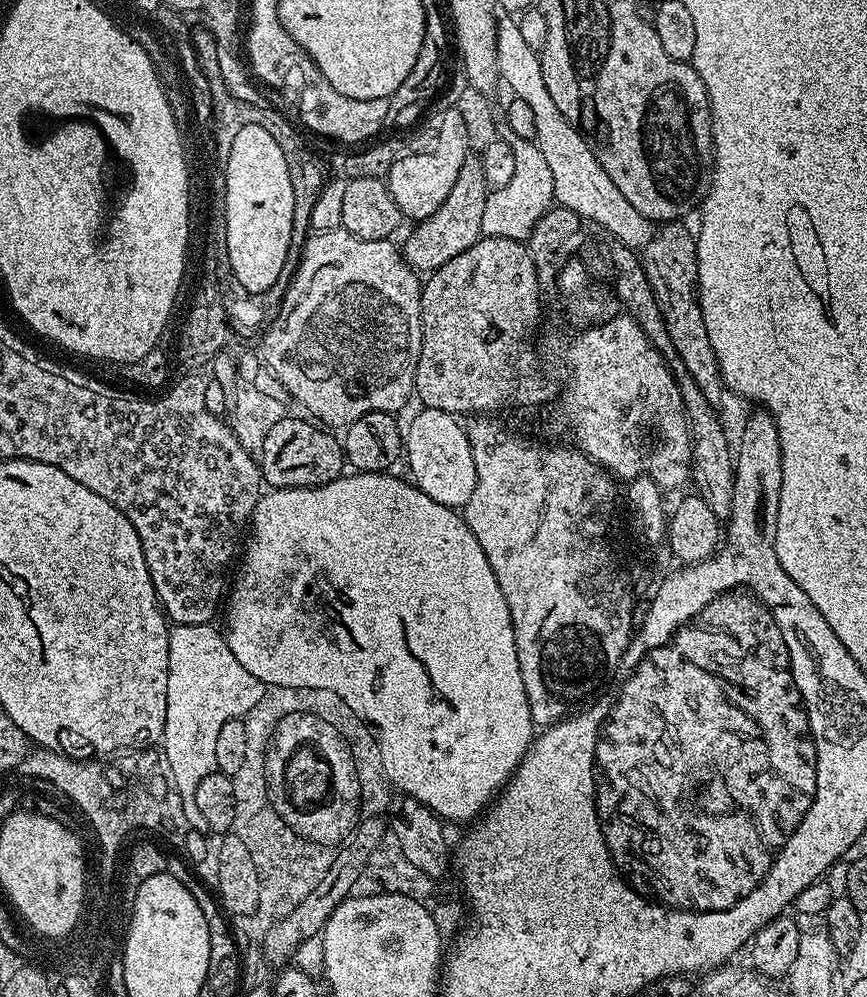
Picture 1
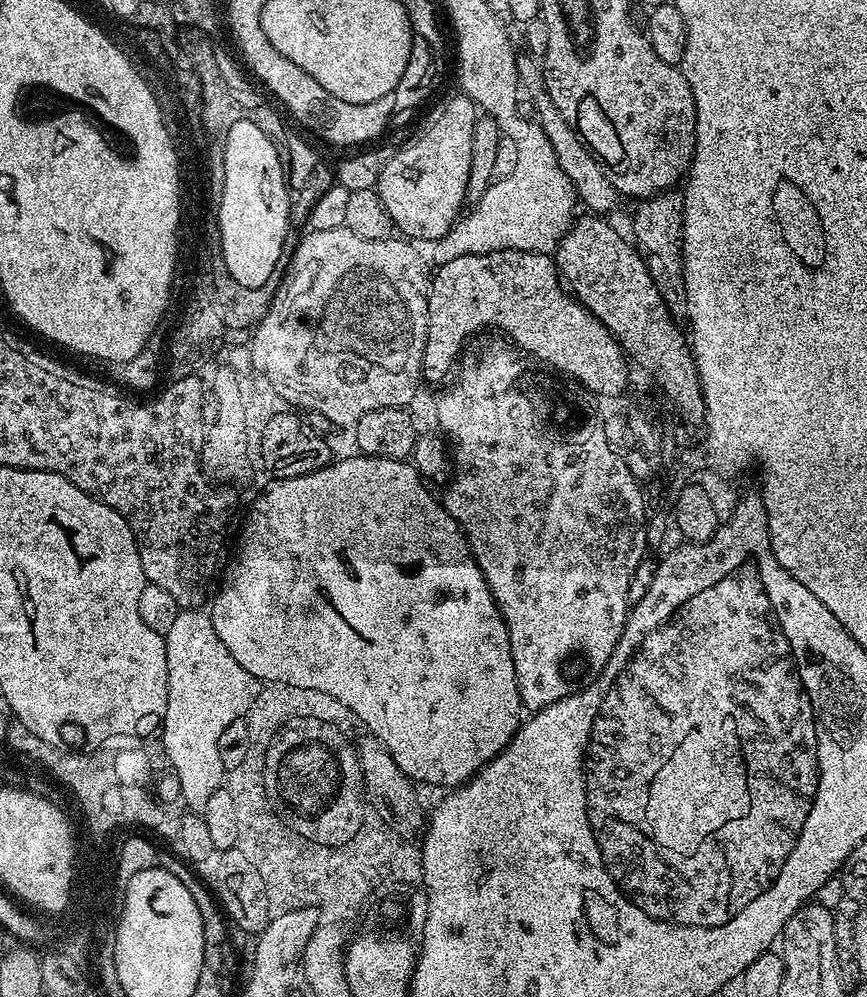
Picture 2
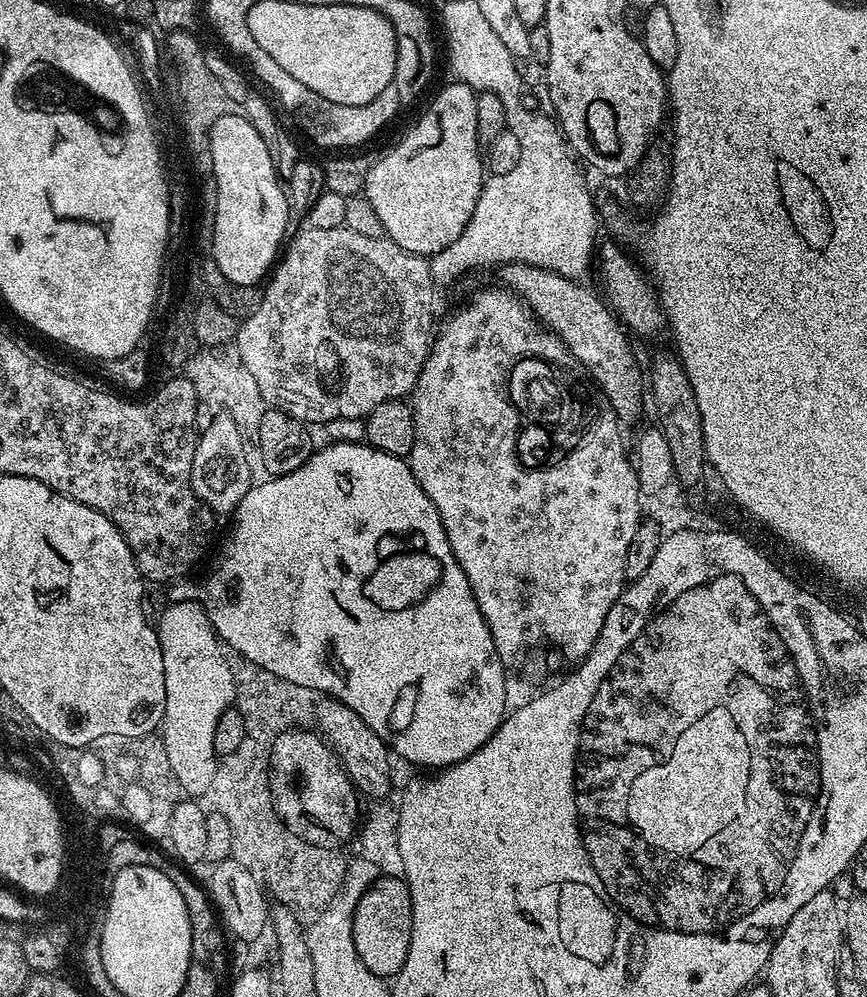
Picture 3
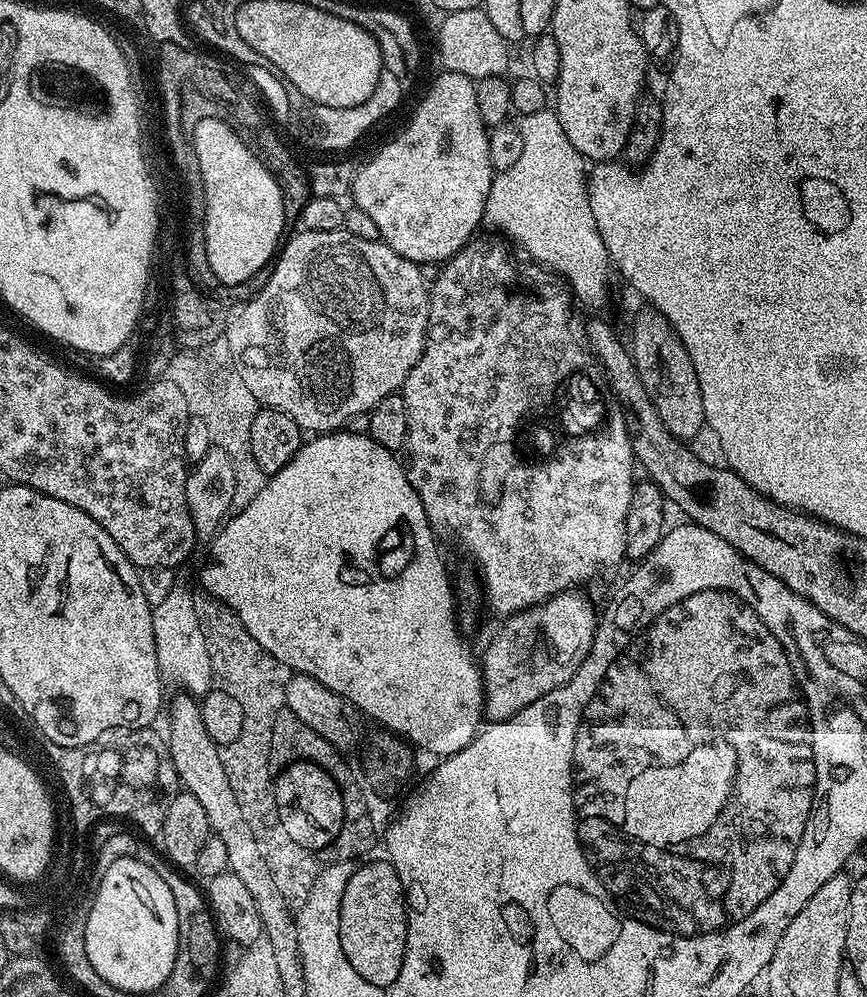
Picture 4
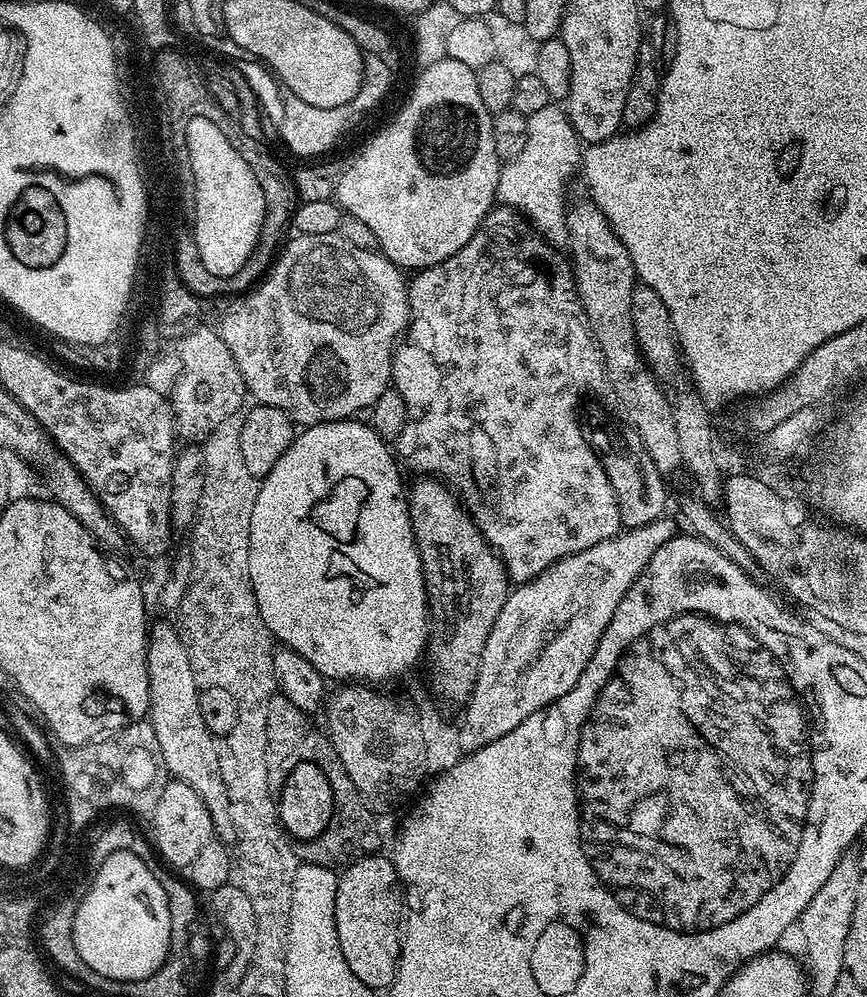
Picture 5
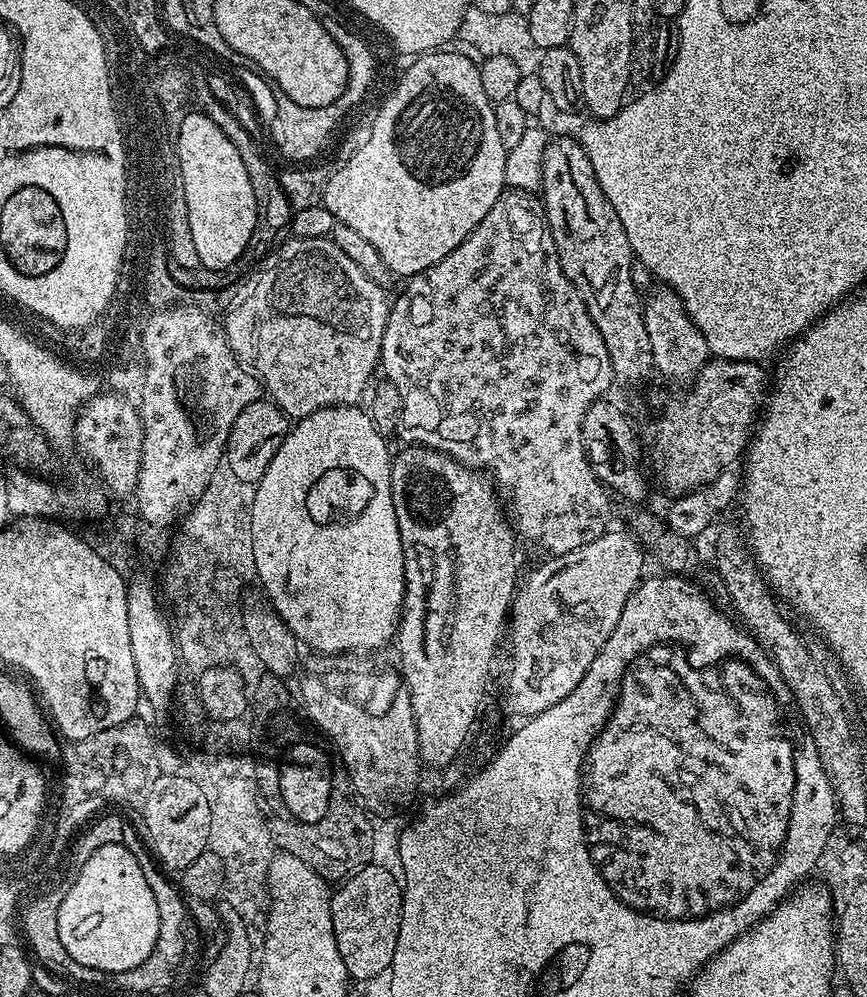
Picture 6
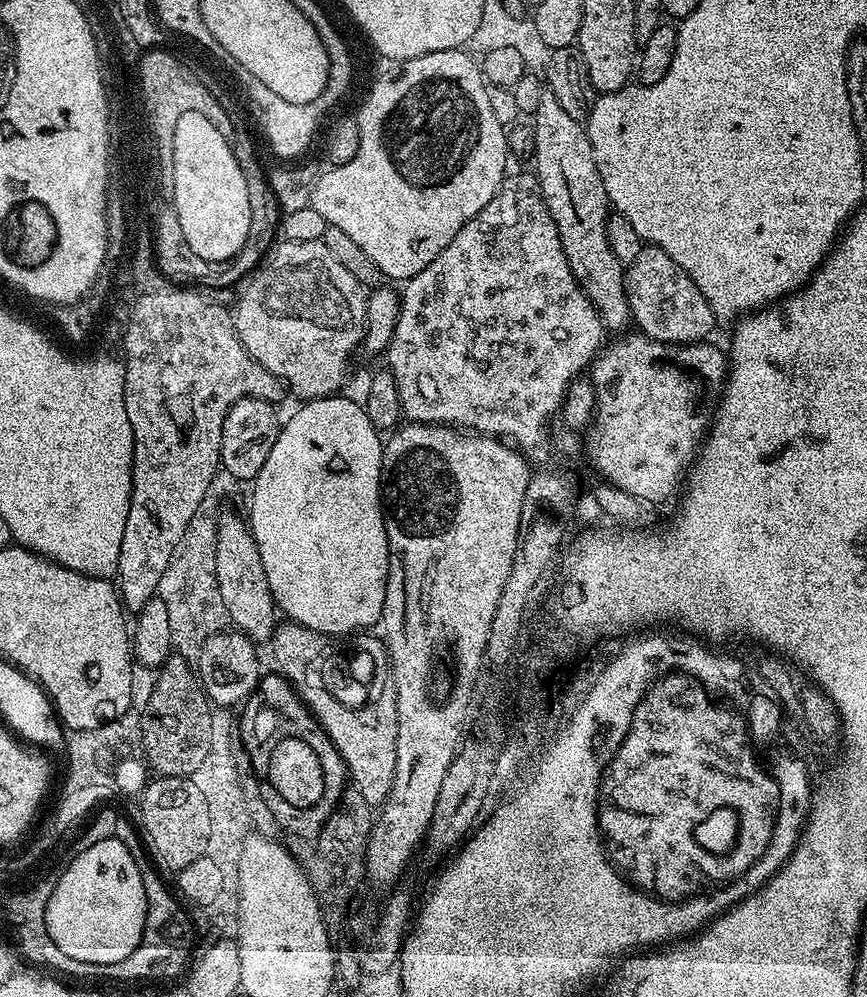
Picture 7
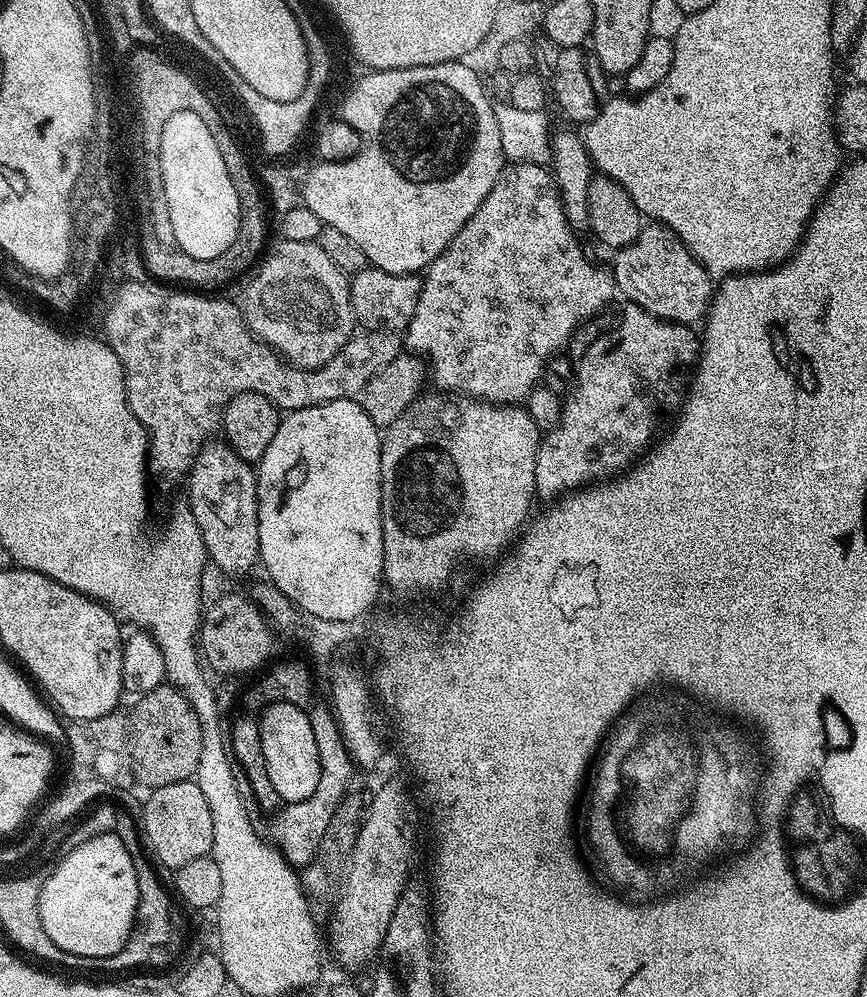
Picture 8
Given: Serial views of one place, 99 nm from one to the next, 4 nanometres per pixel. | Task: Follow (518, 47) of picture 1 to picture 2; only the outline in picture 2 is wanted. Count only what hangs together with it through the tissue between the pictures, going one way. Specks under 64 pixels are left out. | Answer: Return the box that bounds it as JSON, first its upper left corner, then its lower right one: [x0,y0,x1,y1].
[518,58,618,214]

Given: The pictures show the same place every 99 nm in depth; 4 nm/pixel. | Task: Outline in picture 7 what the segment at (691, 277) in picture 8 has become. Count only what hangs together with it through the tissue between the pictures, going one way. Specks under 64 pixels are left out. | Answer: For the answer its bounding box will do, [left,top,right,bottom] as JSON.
[624,246,718,344]

